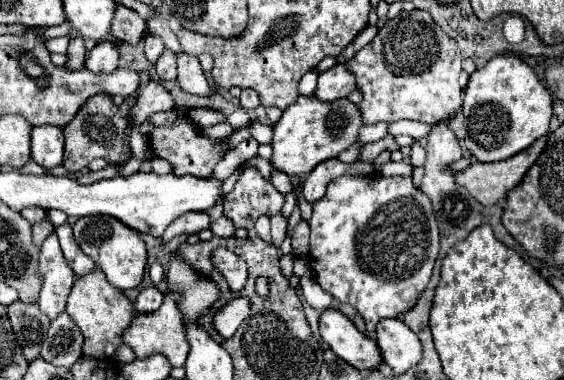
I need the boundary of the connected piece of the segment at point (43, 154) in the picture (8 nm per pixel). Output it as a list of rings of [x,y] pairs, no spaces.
[[[35,126],[31,134],[31,158],[51,170],[63,164],[65,136],[59,126]]]

